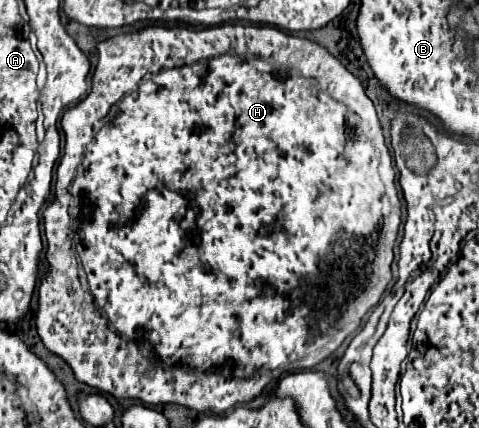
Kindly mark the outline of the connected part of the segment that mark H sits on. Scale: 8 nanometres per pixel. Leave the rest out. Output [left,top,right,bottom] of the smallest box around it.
[36,23,400,412]

